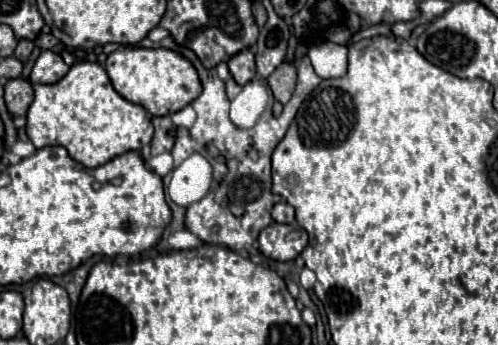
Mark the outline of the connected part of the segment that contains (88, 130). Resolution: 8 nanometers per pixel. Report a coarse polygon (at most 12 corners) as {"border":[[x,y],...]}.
{"border":[[100,64],[34,84],[26,132],[98,168],[150,144]]}

